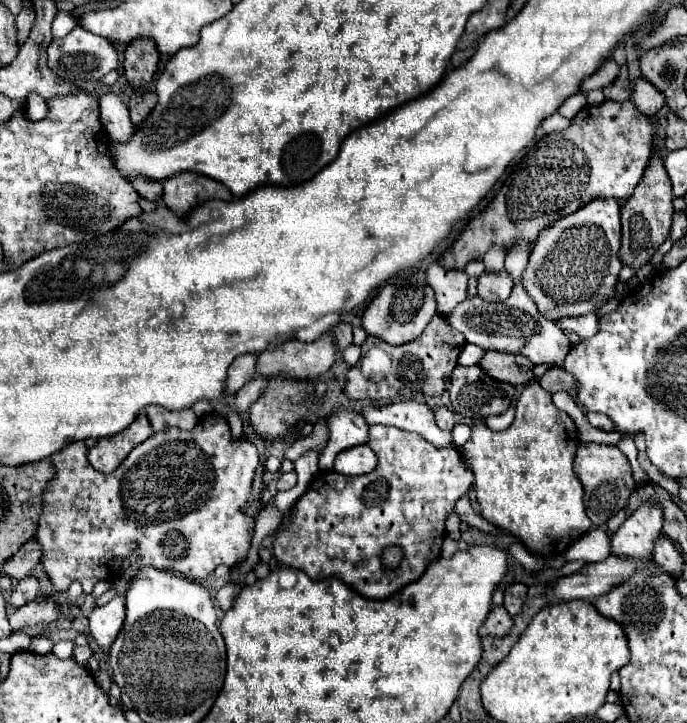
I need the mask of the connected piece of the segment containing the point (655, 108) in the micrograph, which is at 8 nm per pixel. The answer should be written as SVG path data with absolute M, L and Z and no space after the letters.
M640 78L634 82L634 94L632 94L638 110L646 116L656 116L662 108L666 108L666 98L660 90L656 90L648 80Z

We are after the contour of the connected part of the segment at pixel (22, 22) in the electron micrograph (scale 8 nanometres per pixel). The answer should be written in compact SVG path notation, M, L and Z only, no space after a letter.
M22 10L22 12L18 14L16 22L18 22L18 44L22 46L22 44L24 44L24 40L28 38L28 34L30 34L30 30L32 30L34 14L26 14L26 10Z

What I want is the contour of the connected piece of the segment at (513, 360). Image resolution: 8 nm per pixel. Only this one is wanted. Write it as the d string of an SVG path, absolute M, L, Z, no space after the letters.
M488 350L480 360L480 366L496 380L508 382L512 386L526 386L534 374L534 364L520 354L506 354L500 350Z

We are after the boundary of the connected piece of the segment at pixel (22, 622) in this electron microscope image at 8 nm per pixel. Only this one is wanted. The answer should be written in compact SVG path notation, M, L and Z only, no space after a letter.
M36 598L34 602L28 602L10 614L10 626L14 632L18 632L28 626L54 622L58 616L60 616L60 610L54 598Z

